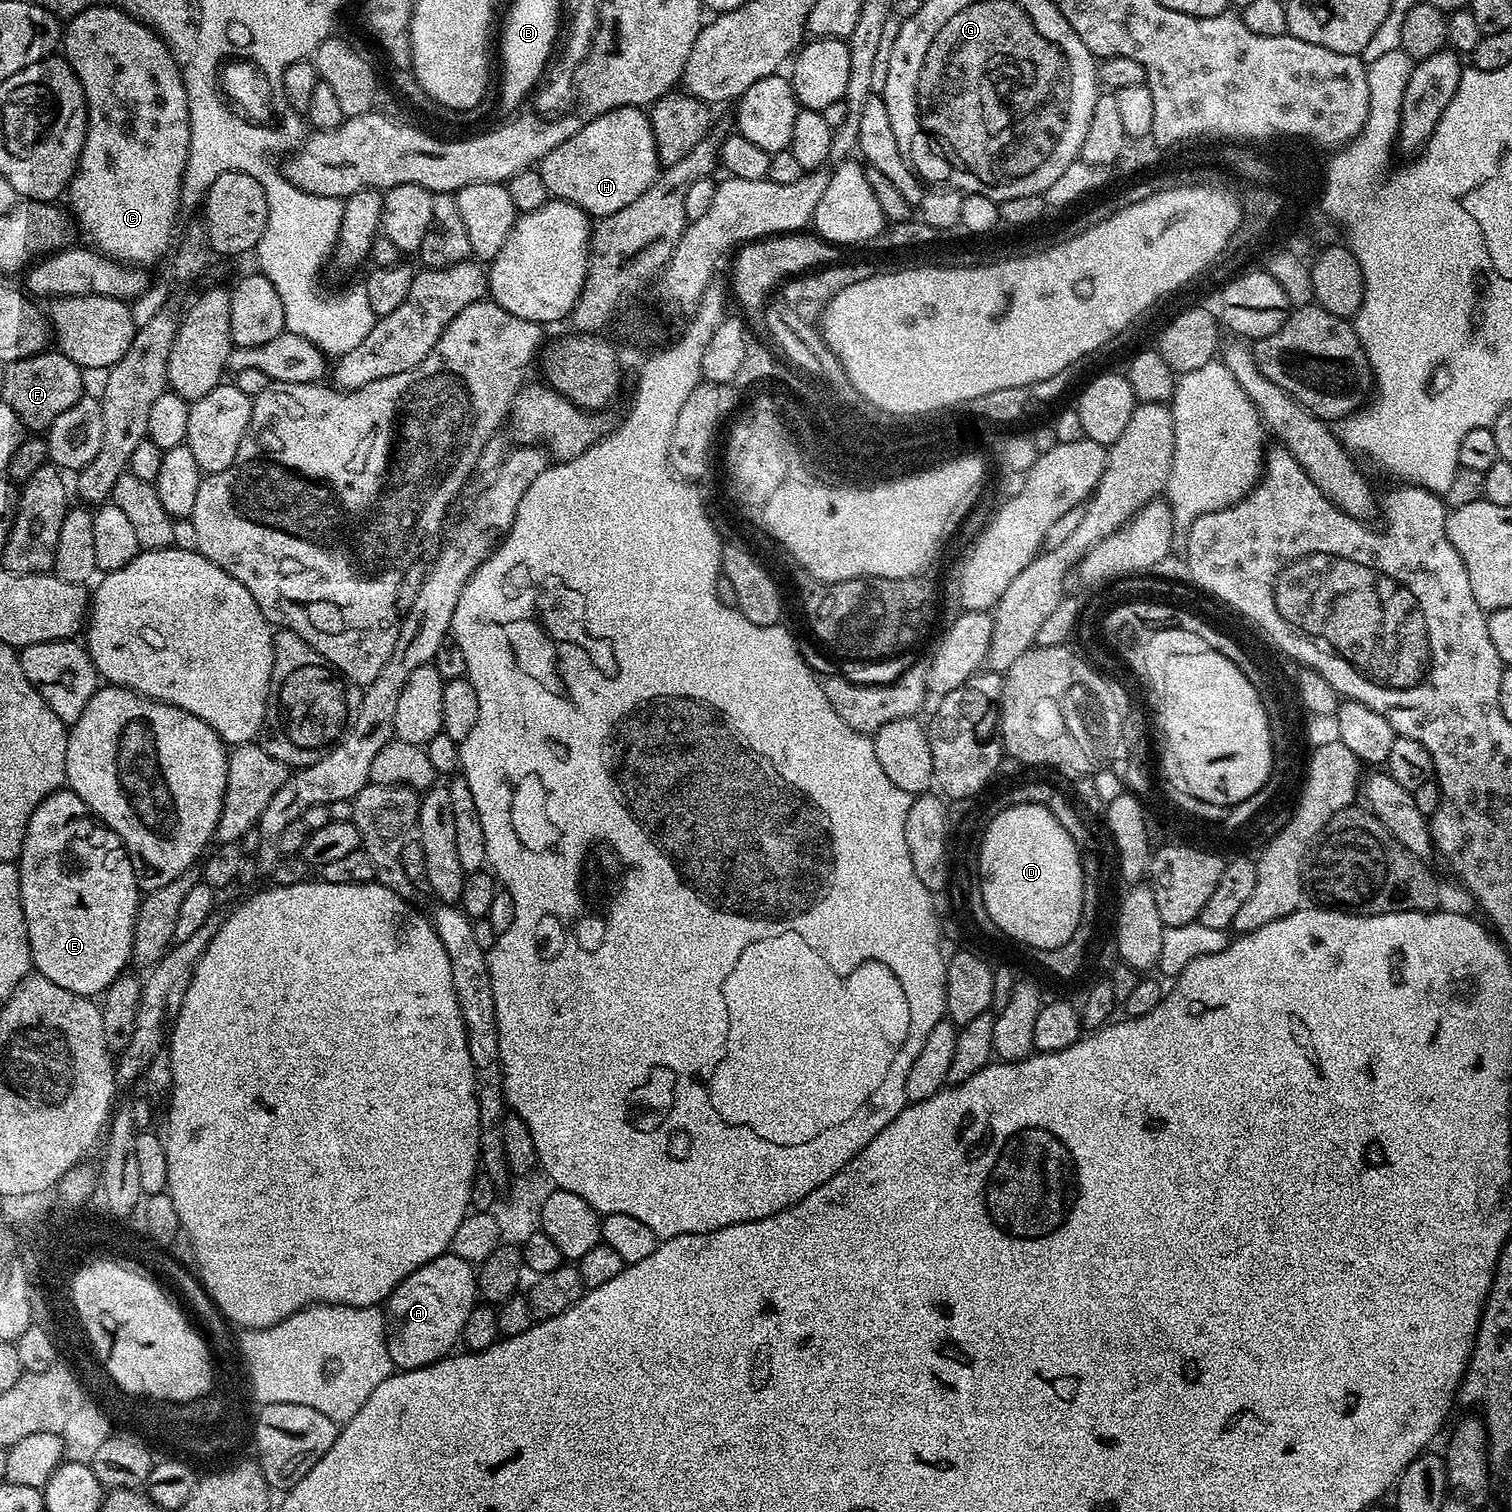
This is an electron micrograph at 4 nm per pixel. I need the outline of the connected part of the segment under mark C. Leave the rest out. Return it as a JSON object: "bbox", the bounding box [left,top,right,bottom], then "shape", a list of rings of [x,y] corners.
{"bbox":[62,2,190,266],"shape":[[[106,2],[98,6],[82,10],[78,15],[71,17],[62,28],[62,56],[68,61],[72,73],[84,91],[84,103],[88,105],[88,125],[84,128],[84,145],[80,151],[80,161],[76,163],[76,171],[68,181],[66,197],[67,207],[70,209],[71,219],[75,227],[84,235],[83,243],[102,256],[124,266],[148,266],[164,256],[164,251],[173,243],[172,231],[176,228],[176,211],[181,211],[180,183],[184,180],[184,173],[188,167],[188,147],[190,146],[190,120],[188,118],[188,99],[186,86],[168,44],[153,28],[141,24],[139,20],[123,12],[121,8],[111,8]]]}

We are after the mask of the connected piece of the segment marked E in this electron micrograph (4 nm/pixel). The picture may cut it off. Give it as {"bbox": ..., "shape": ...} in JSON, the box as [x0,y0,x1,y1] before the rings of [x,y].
{"bbox":[18,790,142,998],"shape":[[[70,790],[52,792],[36,807],[34,814],[30,814],[18,867],[22,914],[26,918],[33,969],[62,986],[62,990],[89,998],[99,997],[129,967],[136,909],[142,899],[136,871],[118,834],[96,819],[78,794]]]}

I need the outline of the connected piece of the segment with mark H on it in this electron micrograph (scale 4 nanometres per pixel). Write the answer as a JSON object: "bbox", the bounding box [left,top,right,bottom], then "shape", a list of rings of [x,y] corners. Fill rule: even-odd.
{"bbox":[538,106,661,218],"shape":[[[634,106],[615,108],[594,118],[538,161],[549,197],[568,200],[592,218],[603,218],[630,206],[656,180],[661,168],[649,113]]]}

